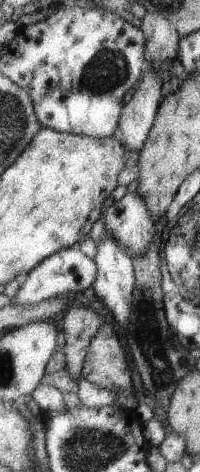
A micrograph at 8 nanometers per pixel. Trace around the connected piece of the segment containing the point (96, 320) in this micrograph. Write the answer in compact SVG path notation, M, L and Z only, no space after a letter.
M70 307L62 322L61 330L66 338L63 348L66 369L78 381L82 377L89 347L103 325L103 317L93 309Z

